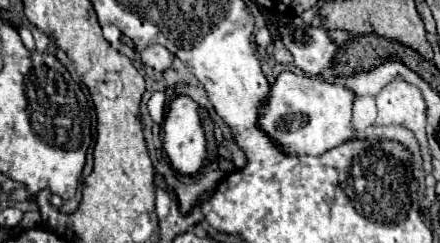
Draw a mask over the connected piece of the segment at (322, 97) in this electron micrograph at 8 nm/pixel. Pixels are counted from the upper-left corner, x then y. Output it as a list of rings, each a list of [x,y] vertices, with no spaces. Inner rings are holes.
[[[283,71],[271,83],[269,95],[261,101],[257,125],[273,139],[273,143],[277,143],[277,147],[281,147],[281,151],[285,151],[285,155],[323,155],[325,151],[353,139],[353,101],[355,95],[341,85]]]

